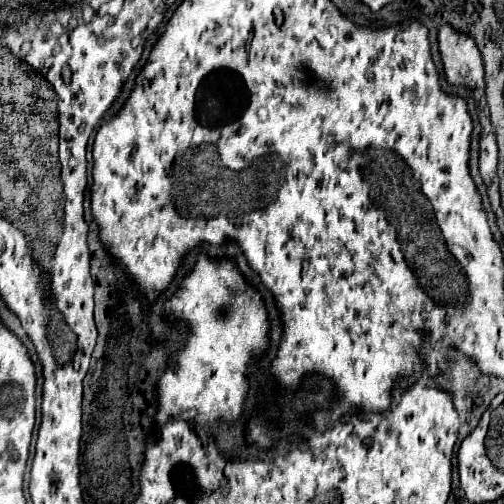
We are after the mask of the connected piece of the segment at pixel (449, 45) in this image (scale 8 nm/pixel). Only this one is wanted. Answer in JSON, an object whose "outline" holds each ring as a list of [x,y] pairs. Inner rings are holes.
{"outline":[[[445,23],[439,29],[439,49],[449,83],[469,87],[485,85],[483,57],[471,35],[459,33],[451,23]]]}

